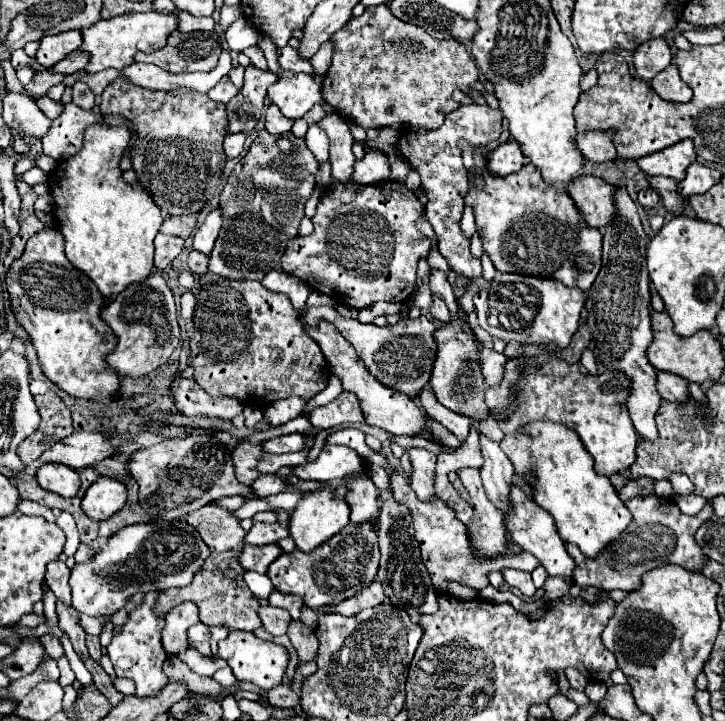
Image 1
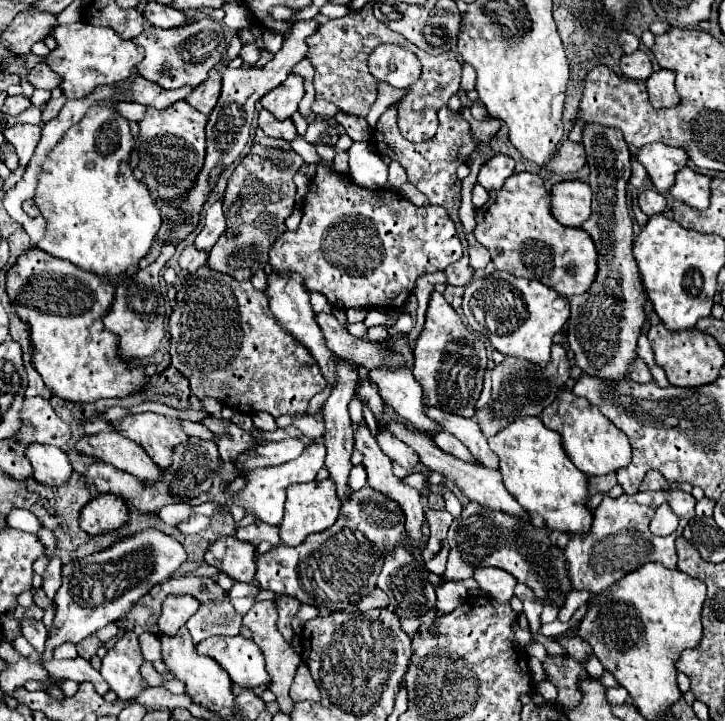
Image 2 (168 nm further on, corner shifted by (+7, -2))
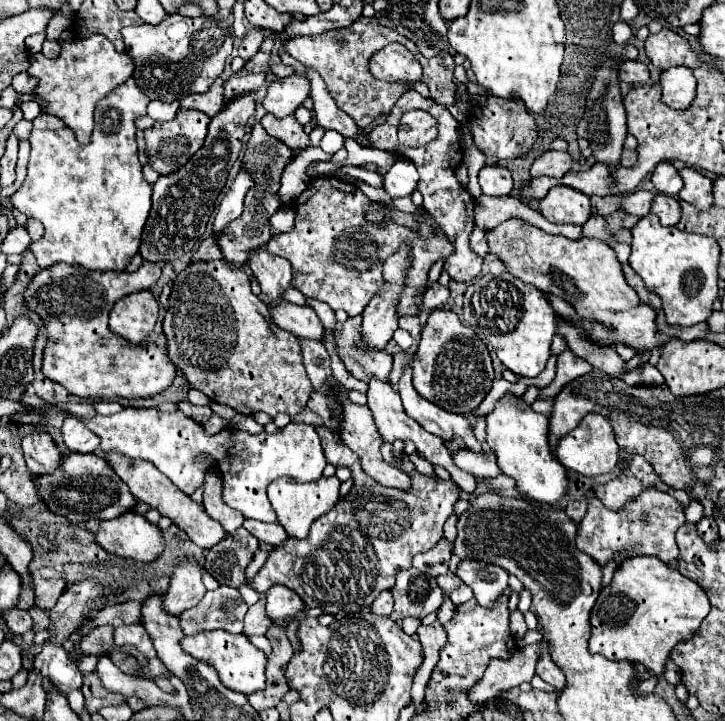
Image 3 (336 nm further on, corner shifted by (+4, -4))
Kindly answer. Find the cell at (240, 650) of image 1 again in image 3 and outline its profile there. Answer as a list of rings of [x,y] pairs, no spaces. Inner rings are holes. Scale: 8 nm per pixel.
[[[208,630],[208,632],[198,632],[192,636],[184,636],[182,640],[184,652],[190,656],[210,664],[224,686],[230,690],[236,690],[240,694],[252,694],[264,688],[266,678],[264,678],[264,668],[266,668],[266,654],[250,644],[250,640],[244,634],[230,634],[224,630]]]

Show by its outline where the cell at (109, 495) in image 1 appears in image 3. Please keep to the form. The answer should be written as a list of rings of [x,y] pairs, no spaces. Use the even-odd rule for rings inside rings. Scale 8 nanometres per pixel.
[[[124,512],[114,520],[102,522],[96,534],[96,544],[118,558],[138,562],[152,562],[164,550],[160,528],[136,512]]]

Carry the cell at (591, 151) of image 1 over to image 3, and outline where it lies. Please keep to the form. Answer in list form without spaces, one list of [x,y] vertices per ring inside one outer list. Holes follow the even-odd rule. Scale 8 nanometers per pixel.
[[[544,152],[542,156],[538,156],[530,168],[532,178],[538,176],[554,176],[554,178],[562,178],[572,166],[572,156],[568,152]]]

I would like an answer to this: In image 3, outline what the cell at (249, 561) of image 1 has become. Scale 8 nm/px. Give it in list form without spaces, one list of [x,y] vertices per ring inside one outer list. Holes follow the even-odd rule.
[[[238,528],[234,534],[230,534],[226,540],[206,552],[204,568],[220,584],[230,584],[232,588],[238,588],[246,582],[244,570],[256,550],[258,540],[246,528]]]

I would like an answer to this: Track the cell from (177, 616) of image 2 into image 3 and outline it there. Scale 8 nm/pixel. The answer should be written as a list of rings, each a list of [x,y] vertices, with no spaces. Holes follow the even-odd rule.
[[[186,558],[174,566],[170,576],[170,588],[164,596],[166,612],[178,616],[182,610],[194,608],[204,596],[206,588],[202,584],[202,568],[194,558]]]

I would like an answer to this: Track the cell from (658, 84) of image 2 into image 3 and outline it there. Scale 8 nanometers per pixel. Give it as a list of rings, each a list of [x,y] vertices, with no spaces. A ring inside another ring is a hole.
[[[668,68],[660,76],[662,100],[670,108],[688,108],[696,96],[696,78],[690,68]]]

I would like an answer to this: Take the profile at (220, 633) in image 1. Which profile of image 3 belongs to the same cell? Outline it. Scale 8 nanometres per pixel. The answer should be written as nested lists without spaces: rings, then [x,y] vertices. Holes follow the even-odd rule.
[[[220,586],[218,590],[208,590],[196,608],[188,608],[178,616],[180,628],[186,634],[196,634],[202,630],[228,630],[240,634],[244,628],[244,614],[248,606],[240,598],[240,592],[232,586]]]

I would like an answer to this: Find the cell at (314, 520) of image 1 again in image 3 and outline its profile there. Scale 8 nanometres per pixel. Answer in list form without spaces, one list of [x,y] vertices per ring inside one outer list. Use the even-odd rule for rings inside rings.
[[[322,476],[320,480],[314,480],[314,482],[296,482],[296,480],[284,478],[284,480],[274,480],[268,486],[268,498],[272,502],[272,508],[278,514],[278,522],[284,526],[288,536],[304,538],[308,536],[312,522],[336,506],[336,502],[340,500],[338,488],[340,488],[340,480],[336,476],[332,478]]]

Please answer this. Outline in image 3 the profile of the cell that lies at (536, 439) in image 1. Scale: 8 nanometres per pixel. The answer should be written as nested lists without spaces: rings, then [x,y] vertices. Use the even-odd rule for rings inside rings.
[[[508,392],[494,404],[494,410],[486,416],[486,442],[496,452],[502,472],[518,482],[520,492],[548,504],[566,494],[568,478],[564,466],[548,448],[548,416],[534,412],[522,398]]]

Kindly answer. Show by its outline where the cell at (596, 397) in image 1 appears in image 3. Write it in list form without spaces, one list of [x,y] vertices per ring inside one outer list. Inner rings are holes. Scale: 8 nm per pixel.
[[[588,414],[578,428],[574,428],[572,432],[568,432],[558,448],[556,448],[556,458],[560,460],[562,466],[576,470],[578,474],[584,476],[598,476],[598,474],[608,474],[616,462],[618,462],[618,444],[614,438],[614,430],[610,426],[610,422],[602,416],[602,414]]]

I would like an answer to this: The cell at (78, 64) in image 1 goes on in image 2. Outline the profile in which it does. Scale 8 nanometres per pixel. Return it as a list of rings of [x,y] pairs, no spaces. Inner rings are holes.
[[[41,62],[41,66],[35,66],[29,72],[29,82],[35,88],[45,88],[45,90],[53,90],[61,84],[61,78],[57,78],[55,70],[49,70],[49,66],[45,66],[45,62]]]

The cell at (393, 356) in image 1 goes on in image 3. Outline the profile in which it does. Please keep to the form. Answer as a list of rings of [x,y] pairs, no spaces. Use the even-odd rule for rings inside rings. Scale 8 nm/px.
[[[276,300],[276,304],[270,304],[270,316],[278,328],[284,328],[300,338],[322,340],[322,334],[324,334],[322,322],[312,308],[296,306],[290,302],[280,304]]]

